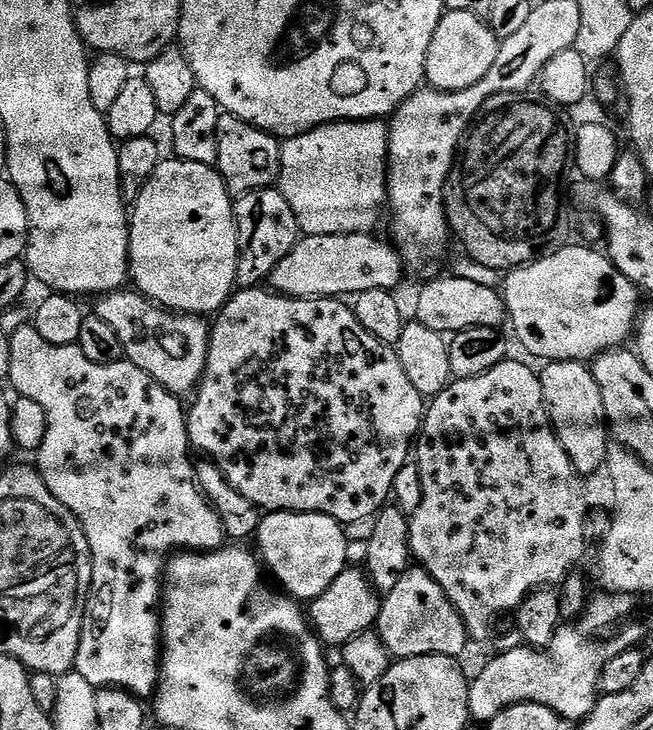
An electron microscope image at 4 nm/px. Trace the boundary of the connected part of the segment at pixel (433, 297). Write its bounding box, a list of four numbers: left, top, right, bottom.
[414,274,507,334]

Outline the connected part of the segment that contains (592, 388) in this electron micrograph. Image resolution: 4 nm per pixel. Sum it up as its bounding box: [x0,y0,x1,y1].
[538,360,610,478]

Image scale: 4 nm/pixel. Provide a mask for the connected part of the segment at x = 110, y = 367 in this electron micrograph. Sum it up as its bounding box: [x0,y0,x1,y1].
[7,324,226,698]

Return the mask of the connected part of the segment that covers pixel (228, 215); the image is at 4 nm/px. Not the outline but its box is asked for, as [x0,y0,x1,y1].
[128,158,240,314]

